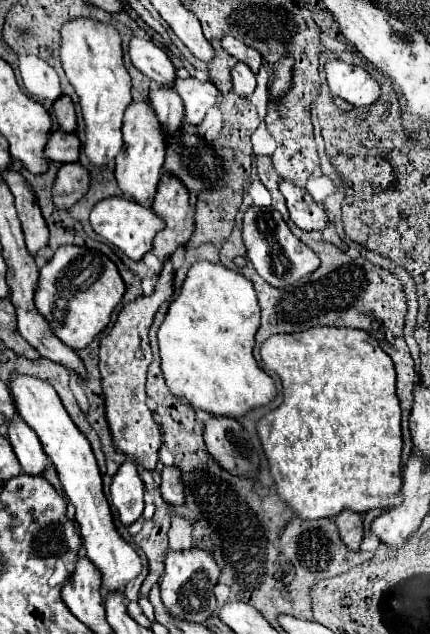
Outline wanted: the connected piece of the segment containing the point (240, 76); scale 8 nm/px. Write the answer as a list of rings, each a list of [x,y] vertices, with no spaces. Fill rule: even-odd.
[[[240,61],[232,67],[232,83],[234,83],[234,91],[240,97],[248,97],[254,91],[254,87],[256,87],[254,73]]]

